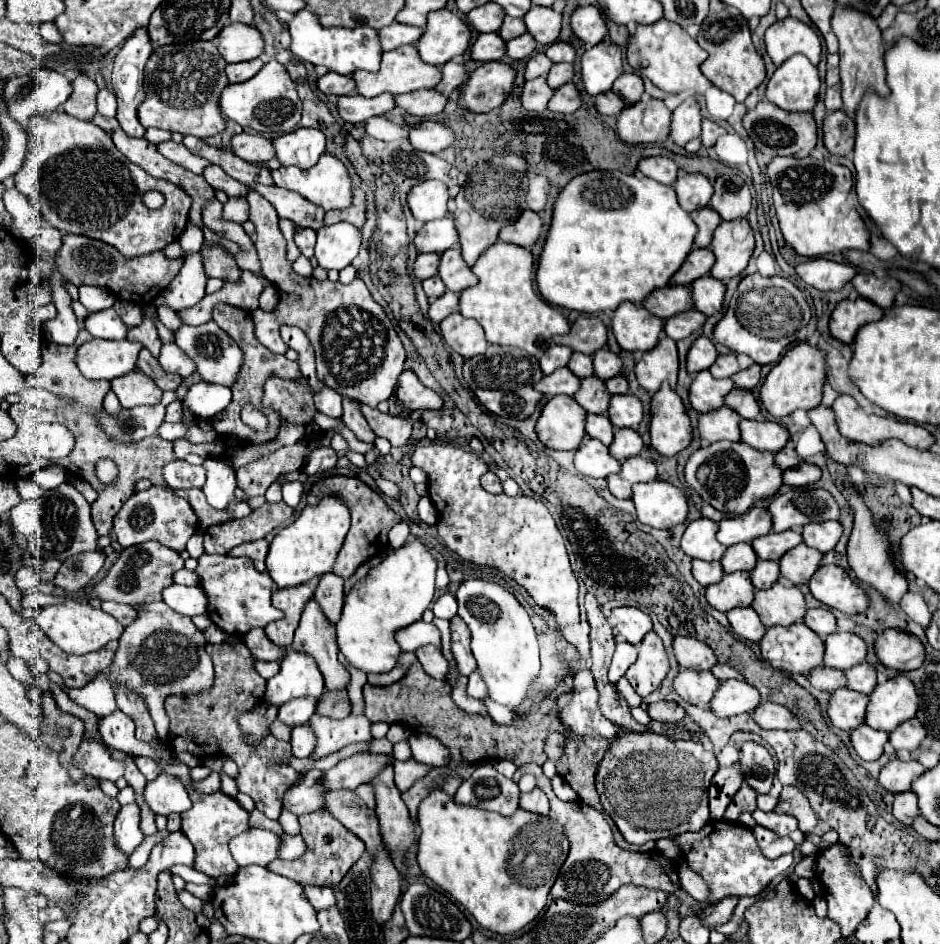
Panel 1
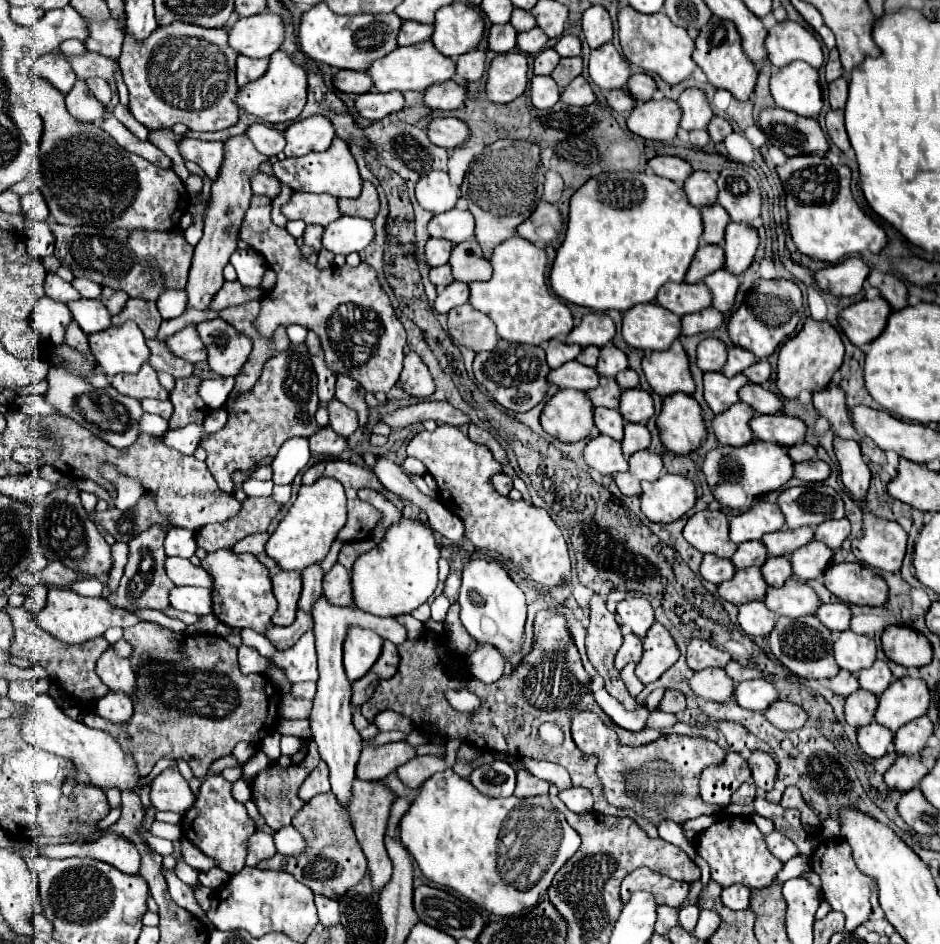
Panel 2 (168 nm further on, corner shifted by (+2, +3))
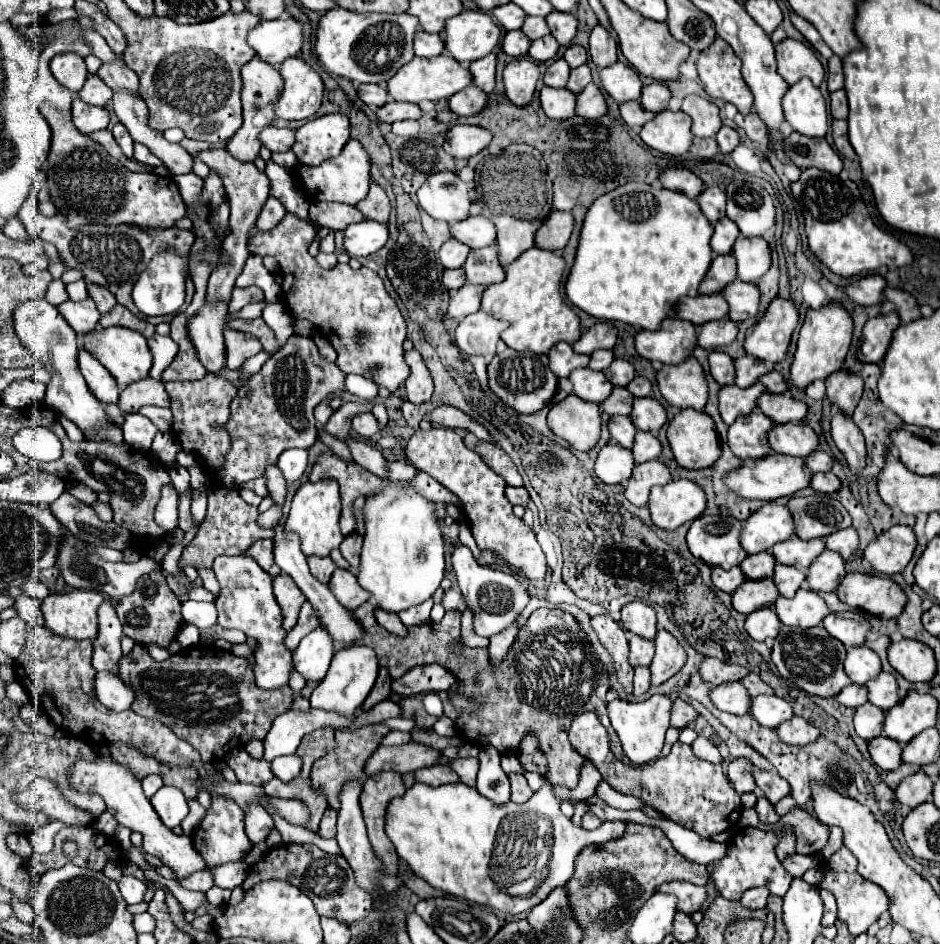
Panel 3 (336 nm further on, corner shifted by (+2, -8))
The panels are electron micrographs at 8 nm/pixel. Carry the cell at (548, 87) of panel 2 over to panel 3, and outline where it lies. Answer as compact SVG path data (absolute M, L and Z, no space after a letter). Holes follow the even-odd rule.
M543 87L539 99L541 99L541 109L551 119L569 119L575 115L575 95L567 89Z

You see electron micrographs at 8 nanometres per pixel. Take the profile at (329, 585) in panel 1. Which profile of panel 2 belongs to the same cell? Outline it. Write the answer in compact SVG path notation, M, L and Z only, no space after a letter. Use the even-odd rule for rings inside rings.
M335 564L323 578L323 594L329 598L331 604L349 606L353 604L353 588L349 570L343 564Z

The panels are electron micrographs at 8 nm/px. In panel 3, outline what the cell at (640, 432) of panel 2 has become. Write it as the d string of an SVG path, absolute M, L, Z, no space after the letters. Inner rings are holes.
M637 431L635 445L633 445L635 463L645 463L645 461L657 459L659 453L661 453L661 443L657 441L657 437L651 433L645 433L645 431Z

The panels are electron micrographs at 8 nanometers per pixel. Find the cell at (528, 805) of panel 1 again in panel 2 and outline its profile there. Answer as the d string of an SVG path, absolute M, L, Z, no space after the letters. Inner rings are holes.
M527 770L517 772L517 788L515 788L517 798L529 798L529 796L547 794L547 790L549 790L547 780L539 780L533 774L529 774Z

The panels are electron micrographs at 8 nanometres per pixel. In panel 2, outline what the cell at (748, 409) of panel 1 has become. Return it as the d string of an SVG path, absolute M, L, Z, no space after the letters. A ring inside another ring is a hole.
M749 382L739 392L739 396L741 396L743 402L747 402L751 408L755 408L757 414L775 414L775 412L781 412L781 408L783 408L781 396L771 392L771 390L765 390L759 384L751 384Z

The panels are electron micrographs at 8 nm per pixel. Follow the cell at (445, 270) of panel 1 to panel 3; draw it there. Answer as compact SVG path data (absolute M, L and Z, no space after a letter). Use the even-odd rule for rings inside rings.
M495 245L473 249L467 255L463 271L465 271L467 283L483 285L483 287L505 279L505 271L497 261L497 247Z

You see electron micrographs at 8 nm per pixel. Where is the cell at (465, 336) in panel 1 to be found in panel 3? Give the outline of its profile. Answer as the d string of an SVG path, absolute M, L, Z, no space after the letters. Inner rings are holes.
M477 311L459 321L455 329L455 345L465 355L493 357L499 335L505 327L507 323L493 319L483 311Z

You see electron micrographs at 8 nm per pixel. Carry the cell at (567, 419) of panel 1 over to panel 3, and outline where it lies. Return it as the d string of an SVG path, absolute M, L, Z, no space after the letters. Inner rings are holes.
M567 395L563 401L551 407L547 425L573 449L589 451L595 447L601 435L599 405L587 403L577 395Z

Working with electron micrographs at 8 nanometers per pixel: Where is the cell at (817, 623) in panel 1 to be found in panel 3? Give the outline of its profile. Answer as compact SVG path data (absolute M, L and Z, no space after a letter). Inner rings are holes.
M829 613L823 619L823 627L835 635L845 647L857 647L865 643L865 635L871 629L867 617L859 613L859 617L853 615L841 615L841 613Z

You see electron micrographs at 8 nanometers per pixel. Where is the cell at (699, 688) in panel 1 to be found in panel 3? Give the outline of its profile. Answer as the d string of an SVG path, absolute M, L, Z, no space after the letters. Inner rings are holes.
M723 683L723 685L711 687L709 697L711 697L713 705L719 707L721 711L727 711L733 715L749 713L751 697L747 695L747 691L741 683Z

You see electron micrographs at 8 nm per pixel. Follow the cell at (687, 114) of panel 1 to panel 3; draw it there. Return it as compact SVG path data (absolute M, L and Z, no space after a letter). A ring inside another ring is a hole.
M689 95L683 99L681 111L693 119L691 133L695 137L713 137L721 127L719 109L709 99L703 99L699 95Z

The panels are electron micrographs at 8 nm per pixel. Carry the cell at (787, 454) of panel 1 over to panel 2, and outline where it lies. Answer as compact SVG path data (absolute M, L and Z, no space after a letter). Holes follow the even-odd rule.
M801 442L801 444L795 444L789 448L789 456L795 460L795 462L805 462L805 460L813 460L817 456L817 448L811 446L809 442Z

